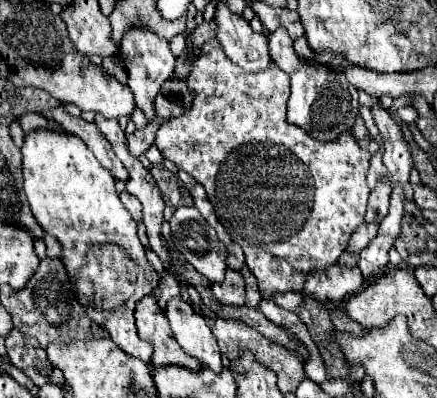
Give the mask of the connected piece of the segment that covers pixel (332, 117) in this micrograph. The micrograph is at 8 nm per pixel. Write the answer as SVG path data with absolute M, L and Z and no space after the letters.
M276 29L270 37L270 57L272 61L290 77L290 99L288 99L288 123L302 127L308 135L318 141L336 141L340 133L352 131L358 111L358 91L348 85L344 75L332 73L326 67L304 65L292 49L292 39L286 29Z

